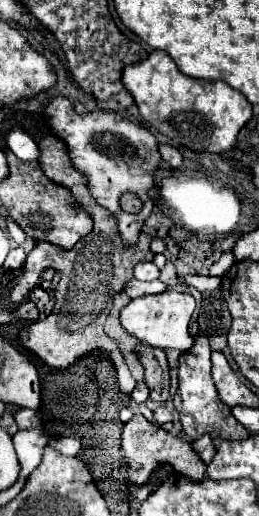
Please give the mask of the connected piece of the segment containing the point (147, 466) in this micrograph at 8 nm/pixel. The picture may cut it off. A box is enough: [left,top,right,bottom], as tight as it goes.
[108,415,206,485]

